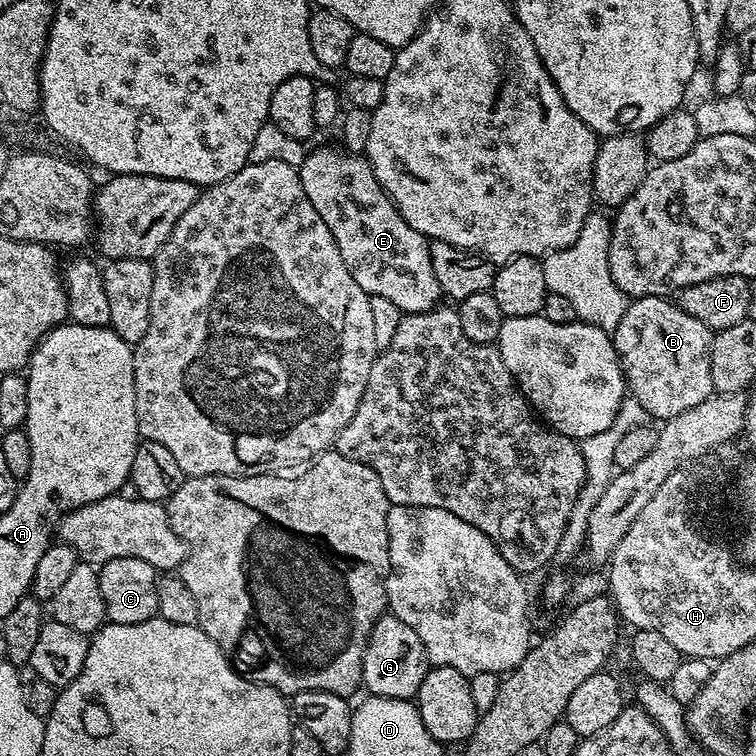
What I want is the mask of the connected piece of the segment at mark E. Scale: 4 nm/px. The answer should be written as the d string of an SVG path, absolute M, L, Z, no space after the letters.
M337 148L309 151L298 171L306 198L310 198L314 210L318 210L322 222L330 226L330 234L334 234L334 242L338 246L338 254L342 254L342 262L346 262L346 270L354 274L354 282L358 282L358 286L362 286L368 296L387 298L394 302L394 306L398 306L402 314L428 312L437 307L441 303L442 293L438 278L434 278L434 266L430 266L428 237L411 228L406 218L402 218L395 202L384 193L384 187L374 178L374 170L363 155Z

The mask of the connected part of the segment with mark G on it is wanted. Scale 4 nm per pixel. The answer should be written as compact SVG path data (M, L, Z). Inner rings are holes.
M391 614L381 616L366 646L363 687L374 696L412 700L422 686L422 678L426 678L429 667L422 638L418 638L418 634L414 634L414 630L410 630L410 626L398 617Z

